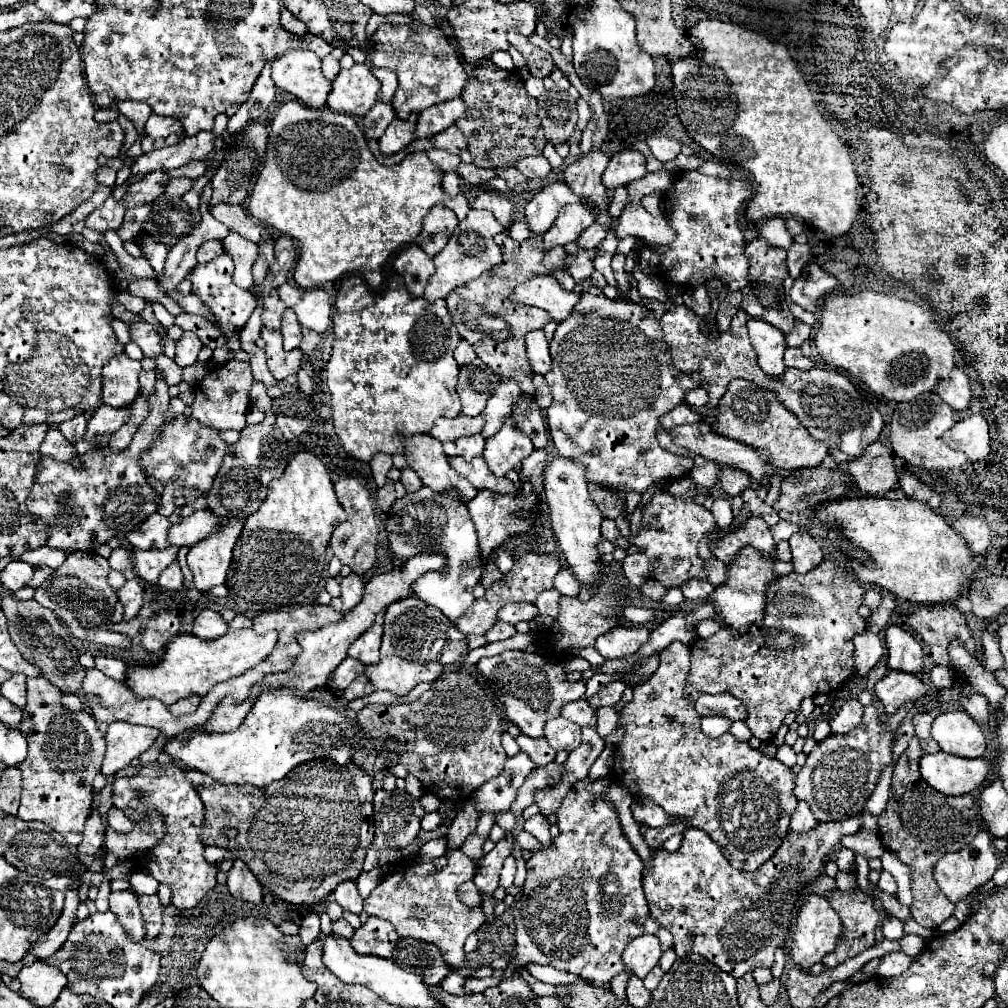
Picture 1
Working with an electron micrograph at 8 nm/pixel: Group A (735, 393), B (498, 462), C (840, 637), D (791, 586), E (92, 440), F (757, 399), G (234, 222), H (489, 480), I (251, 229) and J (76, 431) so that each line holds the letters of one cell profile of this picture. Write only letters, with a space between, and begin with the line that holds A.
A F
B
C D
E
G I
H
J

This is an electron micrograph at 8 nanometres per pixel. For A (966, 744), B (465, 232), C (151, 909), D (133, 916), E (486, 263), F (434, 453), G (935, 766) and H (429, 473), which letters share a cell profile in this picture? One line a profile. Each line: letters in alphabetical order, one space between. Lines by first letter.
A
B E
C
D
F H
G

